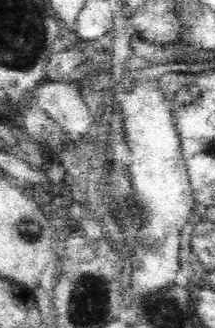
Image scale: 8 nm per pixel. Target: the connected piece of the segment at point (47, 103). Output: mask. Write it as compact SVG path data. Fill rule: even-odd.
M75 79L42 82L28 96L27 104L44 110L74 139L89 132L97 119L85 104Z

